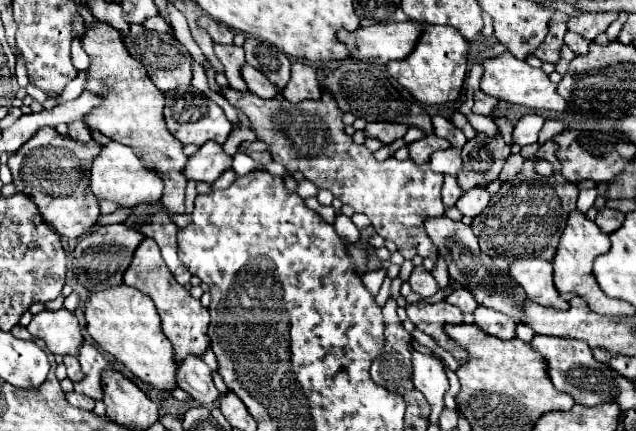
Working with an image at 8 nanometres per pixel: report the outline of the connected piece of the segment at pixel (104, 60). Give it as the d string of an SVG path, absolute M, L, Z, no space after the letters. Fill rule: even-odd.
M95 20L93 28L81 36L81 44L91 58L91 64L85 70L87 82L83 88L103 98L101 106L93 108L89 116L83 116L85 118L83 122L89 128L109 136L111 140L133 148L133 152L145 162L145 166L165 182L165 196L161 198L161 202L171 212L185 212L181 208L183 208L187 178L181 174L181 168L187 164L187 156L183 154L181 142L173 138L165 126L163 118L165 94L157 90L155 84L149 80L149 74L143 68L143 64L137 62L127 52L119 32L113 26Z

